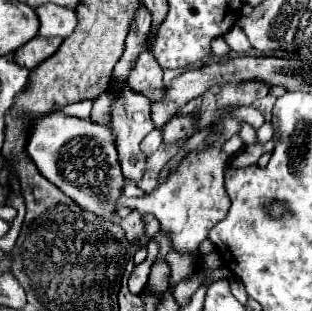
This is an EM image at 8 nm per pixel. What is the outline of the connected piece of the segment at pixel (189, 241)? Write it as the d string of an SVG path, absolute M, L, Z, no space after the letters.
M253 106L225 108L219 114L219 118L211 124L211 134L205 150L189 152L179 162L179 166L169 172L169 176L159 184L159 188L149 196L128 198L122 195L116 202L116 208L129 207L140 212L155 214L161 222L161 230L165 230L173 238L173 248L181 252L191 252L193 258L197 260L199 244L207 238L209 230L225 216L225 210L229 210L229 196L225 194L225 186L223 186L223 176L229 156L223 152L223 144L241 130L243 122L259 128L265 122L265 118Z

